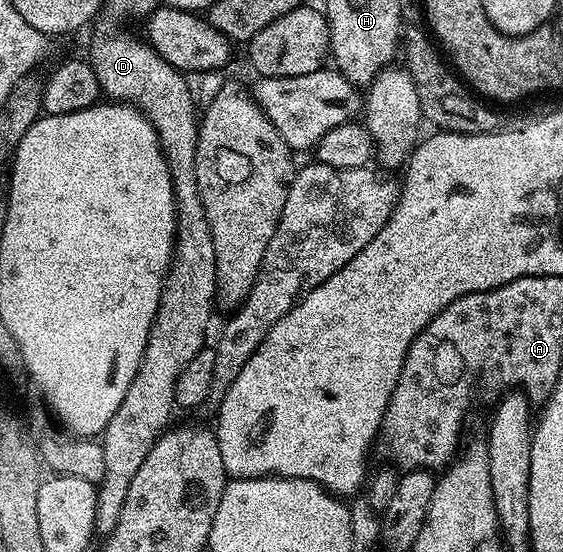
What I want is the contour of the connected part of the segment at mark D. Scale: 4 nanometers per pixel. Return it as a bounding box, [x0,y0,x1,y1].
[90,21,216,534]

